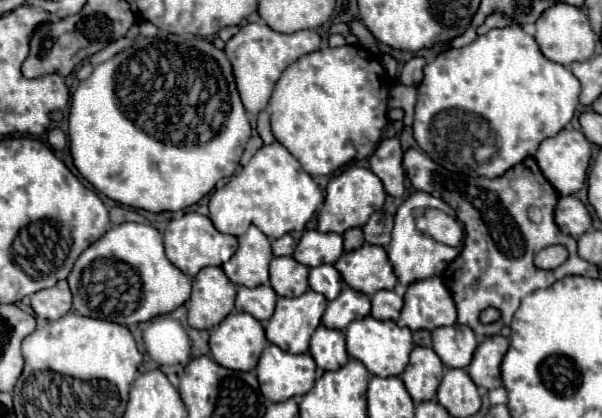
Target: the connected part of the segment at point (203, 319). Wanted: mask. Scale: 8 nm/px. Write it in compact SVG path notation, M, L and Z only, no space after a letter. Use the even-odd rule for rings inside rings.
M205 267L193 281L189 299L189 325L193 329L211 329L221 323L235 303L237 287L227 279L221 267Z

